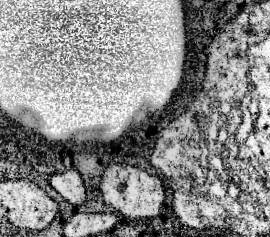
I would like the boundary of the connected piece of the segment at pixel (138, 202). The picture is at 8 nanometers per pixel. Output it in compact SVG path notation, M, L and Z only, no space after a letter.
M110 164L102 176L100 190L102 190L104 202L128 220L156 218L164 206L164 200L166 200L166 190L164 190L164 184L158 176L148 174L148 172L128 166L128 164Z

